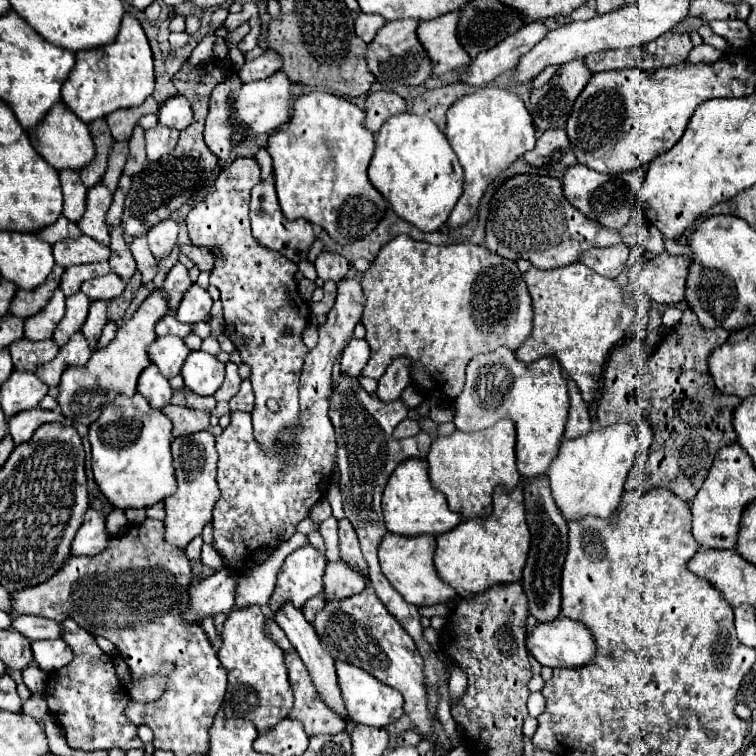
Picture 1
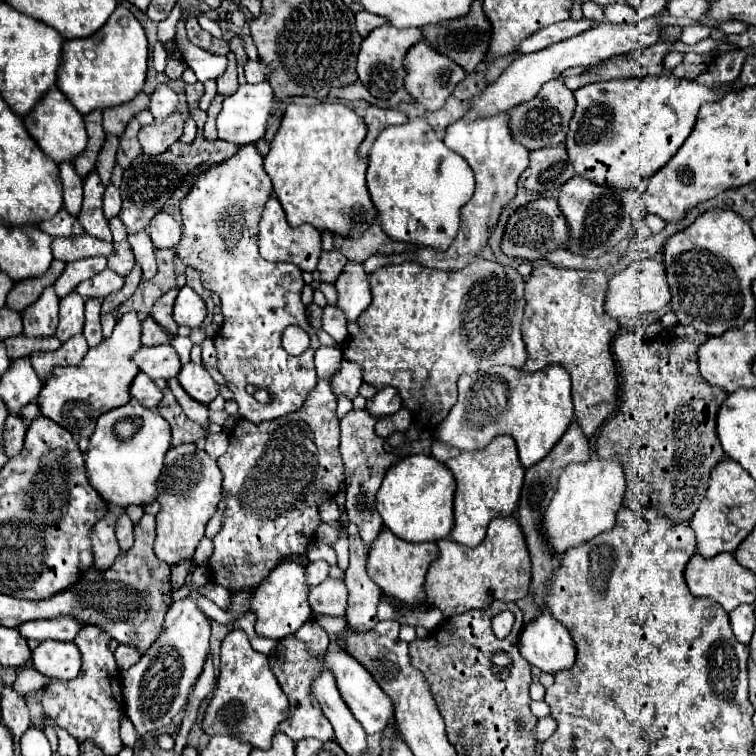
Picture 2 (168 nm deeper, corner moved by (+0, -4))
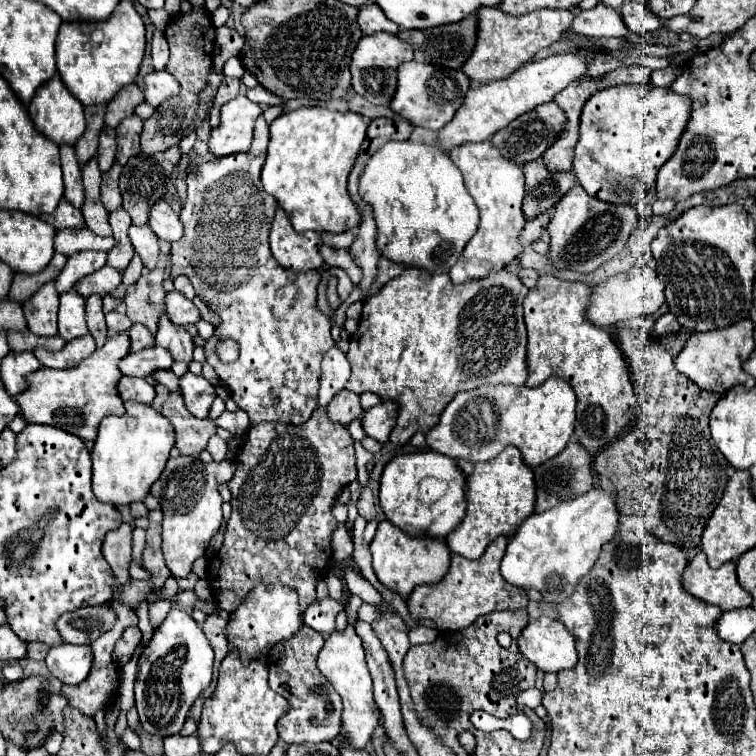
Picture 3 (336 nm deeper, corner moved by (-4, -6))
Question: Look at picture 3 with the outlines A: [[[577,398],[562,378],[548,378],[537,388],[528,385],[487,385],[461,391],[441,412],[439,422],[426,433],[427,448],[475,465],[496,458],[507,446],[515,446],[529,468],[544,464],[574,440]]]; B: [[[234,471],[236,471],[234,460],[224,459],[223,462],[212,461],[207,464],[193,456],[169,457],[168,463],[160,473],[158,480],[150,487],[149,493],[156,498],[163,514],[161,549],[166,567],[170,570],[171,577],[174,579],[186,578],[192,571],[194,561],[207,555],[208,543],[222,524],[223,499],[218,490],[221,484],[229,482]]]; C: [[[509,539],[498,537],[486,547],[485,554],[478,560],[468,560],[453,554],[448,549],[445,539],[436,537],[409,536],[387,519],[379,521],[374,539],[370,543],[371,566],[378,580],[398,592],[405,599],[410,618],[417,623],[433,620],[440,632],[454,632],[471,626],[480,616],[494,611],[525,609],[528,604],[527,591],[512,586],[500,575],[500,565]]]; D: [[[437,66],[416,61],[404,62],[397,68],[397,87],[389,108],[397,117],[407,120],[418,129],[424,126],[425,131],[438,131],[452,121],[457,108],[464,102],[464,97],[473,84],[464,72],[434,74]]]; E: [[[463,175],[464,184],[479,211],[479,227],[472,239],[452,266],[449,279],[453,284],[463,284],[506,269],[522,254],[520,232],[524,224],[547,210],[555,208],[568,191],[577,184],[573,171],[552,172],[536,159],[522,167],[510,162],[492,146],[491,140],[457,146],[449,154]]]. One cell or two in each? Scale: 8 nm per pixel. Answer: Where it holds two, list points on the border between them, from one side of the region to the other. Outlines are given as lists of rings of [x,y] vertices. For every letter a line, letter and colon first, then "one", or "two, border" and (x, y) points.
A: one
B: one
C: two, border (453, 554), (450, 557), (448, 570), (439, 581), (418, 584), (405, 599)
D: one
E: two, border (522, 167), (524, 194), (521, 211), (526, 221)

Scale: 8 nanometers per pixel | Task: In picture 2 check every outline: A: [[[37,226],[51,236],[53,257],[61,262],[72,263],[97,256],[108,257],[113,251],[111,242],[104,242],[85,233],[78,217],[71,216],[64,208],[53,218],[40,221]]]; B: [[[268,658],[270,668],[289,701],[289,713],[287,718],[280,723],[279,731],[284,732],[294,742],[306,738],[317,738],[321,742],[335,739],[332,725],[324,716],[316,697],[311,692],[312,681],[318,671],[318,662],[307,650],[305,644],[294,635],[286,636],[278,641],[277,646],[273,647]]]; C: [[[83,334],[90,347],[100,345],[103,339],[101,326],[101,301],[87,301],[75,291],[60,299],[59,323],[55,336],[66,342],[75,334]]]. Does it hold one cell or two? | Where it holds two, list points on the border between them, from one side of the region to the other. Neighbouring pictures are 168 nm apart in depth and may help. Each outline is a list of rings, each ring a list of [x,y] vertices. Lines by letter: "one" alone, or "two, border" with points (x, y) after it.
A: two, border (84, 233), (68, 235), (52, 238)
B: one
C: two, border (85, 301), (84, 323), (81, 332)

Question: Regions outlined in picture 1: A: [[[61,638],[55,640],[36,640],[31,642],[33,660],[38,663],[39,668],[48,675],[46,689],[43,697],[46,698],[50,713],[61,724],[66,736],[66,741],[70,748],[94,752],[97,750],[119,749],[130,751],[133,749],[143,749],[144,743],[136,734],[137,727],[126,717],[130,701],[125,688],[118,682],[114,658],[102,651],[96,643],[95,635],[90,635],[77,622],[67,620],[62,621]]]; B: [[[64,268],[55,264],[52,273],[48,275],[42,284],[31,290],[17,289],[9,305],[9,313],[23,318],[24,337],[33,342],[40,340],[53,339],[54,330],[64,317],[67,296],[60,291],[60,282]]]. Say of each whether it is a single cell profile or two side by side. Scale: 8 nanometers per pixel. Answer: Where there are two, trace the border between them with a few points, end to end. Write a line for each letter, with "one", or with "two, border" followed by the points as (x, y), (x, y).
A: two, border (61, 638), (72, 650), (73, 658), (66, 665), (48, 674)
B: two, border (59, 287), (56, 287), (51, 292), (46, 305), (36, 313), (23, 319)

